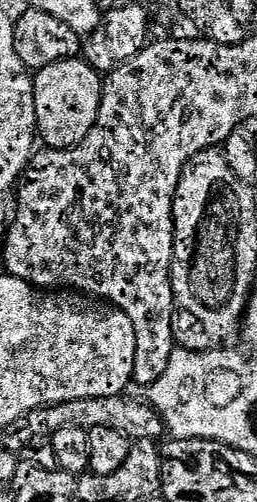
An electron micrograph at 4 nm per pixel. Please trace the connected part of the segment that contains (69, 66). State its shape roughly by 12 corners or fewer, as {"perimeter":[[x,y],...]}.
{"perimeter":[[83,58],[34,73],[35,126],[51,150],[100,123],[100,73]]}

